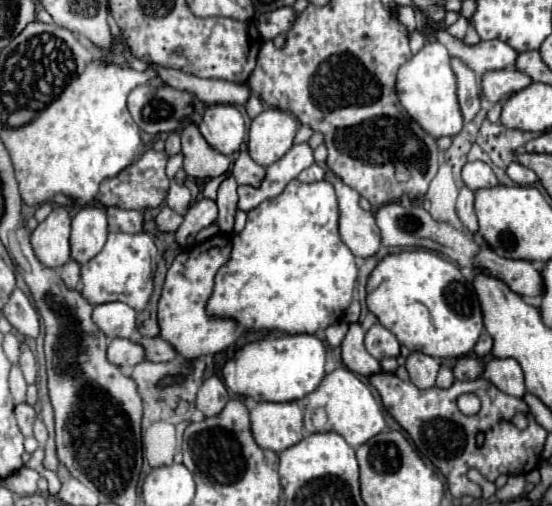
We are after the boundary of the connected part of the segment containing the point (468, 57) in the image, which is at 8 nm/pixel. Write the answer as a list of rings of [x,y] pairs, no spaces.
[[[444,30],[436,32],[438,42],[442,42],[452,56],[458,56],[468,68],[472,68],[478,76],[488,70],[502,70],[514,66],[516,50],[510,48],[502,40],[482,40],[476,46],[470,46],[458,38],[448,38],[444,42]]]

